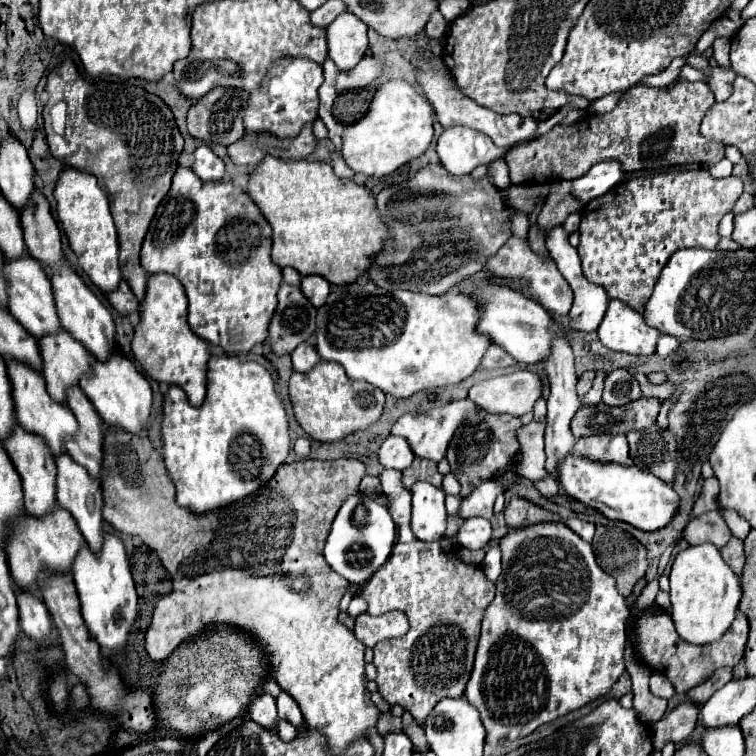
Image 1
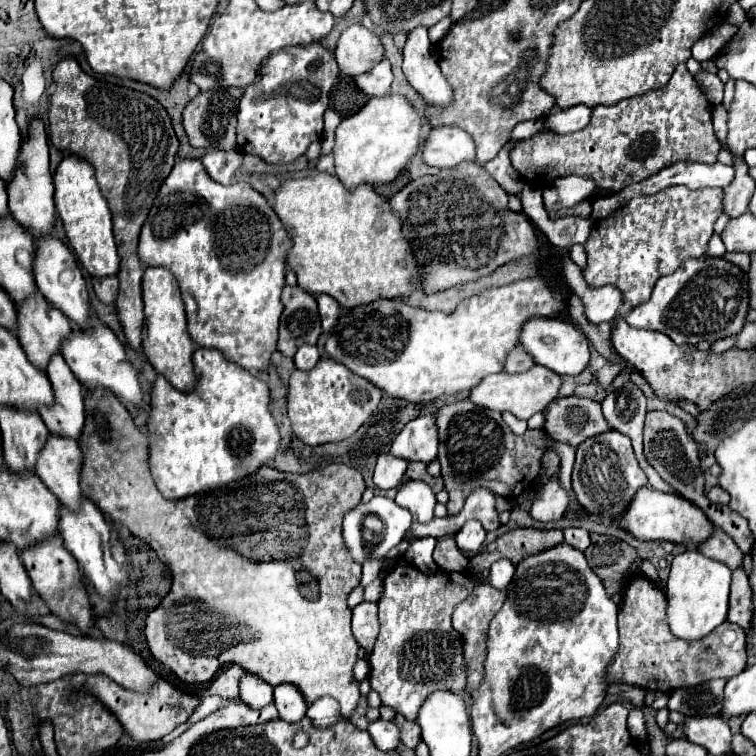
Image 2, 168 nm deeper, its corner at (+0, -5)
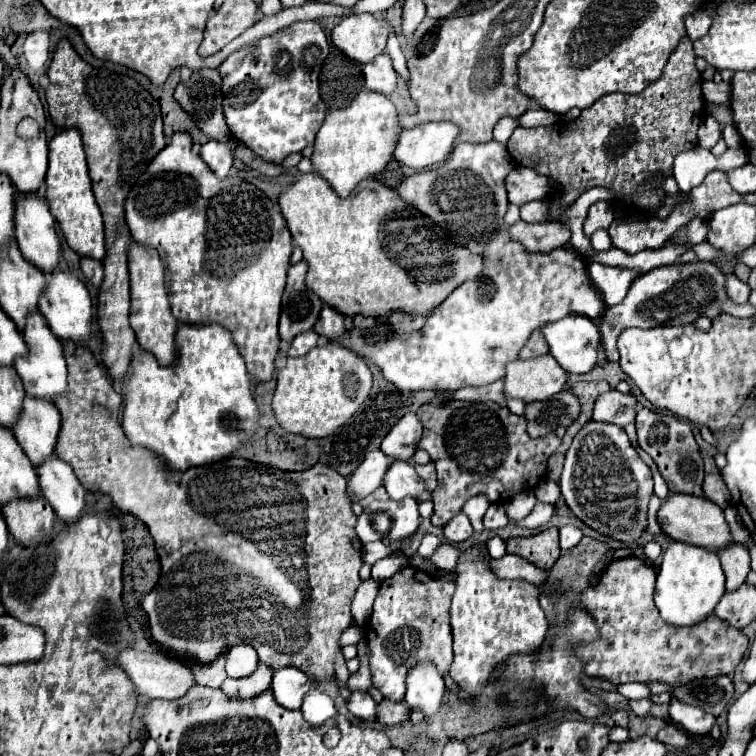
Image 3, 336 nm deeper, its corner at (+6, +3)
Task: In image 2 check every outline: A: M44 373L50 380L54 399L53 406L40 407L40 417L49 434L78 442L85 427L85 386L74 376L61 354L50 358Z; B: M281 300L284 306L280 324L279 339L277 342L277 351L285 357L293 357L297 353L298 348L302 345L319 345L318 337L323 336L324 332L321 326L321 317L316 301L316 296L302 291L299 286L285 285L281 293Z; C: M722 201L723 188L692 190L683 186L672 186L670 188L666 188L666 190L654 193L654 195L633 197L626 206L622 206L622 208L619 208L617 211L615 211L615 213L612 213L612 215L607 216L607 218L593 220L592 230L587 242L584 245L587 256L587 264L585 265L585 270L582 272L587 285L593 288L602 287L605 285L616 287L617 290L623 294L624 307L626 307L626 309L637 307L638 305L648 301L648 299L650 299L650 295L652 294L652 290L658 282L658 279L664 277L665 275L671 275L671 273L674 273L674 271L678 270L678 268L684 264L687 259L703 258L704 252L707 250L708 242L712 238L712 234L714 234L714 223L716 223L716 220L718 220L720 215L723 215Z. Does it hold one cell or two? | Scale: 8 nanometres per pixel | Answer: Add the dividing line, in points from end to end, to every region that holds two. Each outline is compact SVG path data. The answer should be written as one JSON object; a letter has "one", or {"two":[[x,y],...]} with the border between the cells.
{"A":"one","B":"one","C":"one"}

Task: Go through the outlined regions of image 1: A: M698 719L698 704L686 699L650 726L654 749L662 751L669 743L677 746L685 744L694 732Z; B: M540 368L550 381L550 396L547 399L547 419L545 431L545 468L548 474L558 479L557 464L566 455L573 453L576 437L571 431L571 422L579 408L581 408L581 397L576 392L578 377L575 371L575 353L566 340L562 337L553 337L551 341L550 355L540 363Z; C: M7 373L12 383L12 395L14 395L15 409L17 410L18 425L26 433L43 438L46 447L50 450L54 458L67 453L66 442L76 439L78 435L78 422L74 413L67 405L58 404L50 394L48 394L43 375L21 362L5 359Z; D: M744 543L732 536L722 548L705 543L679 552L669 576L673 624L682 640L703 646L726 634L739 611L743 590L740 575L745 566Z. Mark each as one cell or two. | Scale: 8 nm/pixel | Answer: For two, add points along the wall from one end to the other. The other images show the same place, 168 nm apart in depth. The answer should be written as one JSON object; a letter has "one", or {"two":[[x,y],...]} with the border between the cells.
{"A":"one","B":"one","C":"one","D":{"two":[[719,549],[725,563],[738,577]]}}

